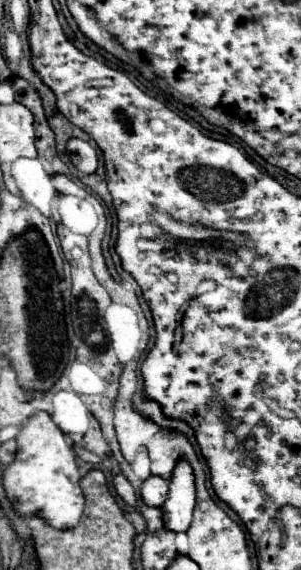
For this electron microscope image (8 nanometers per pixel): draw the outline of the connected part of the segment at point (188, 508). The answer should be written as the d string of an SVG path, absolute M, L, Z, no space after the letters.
M179 459L169 479L169 495L163 503L163 521L171 531L187 531L195 509L195 475L187 459Z

